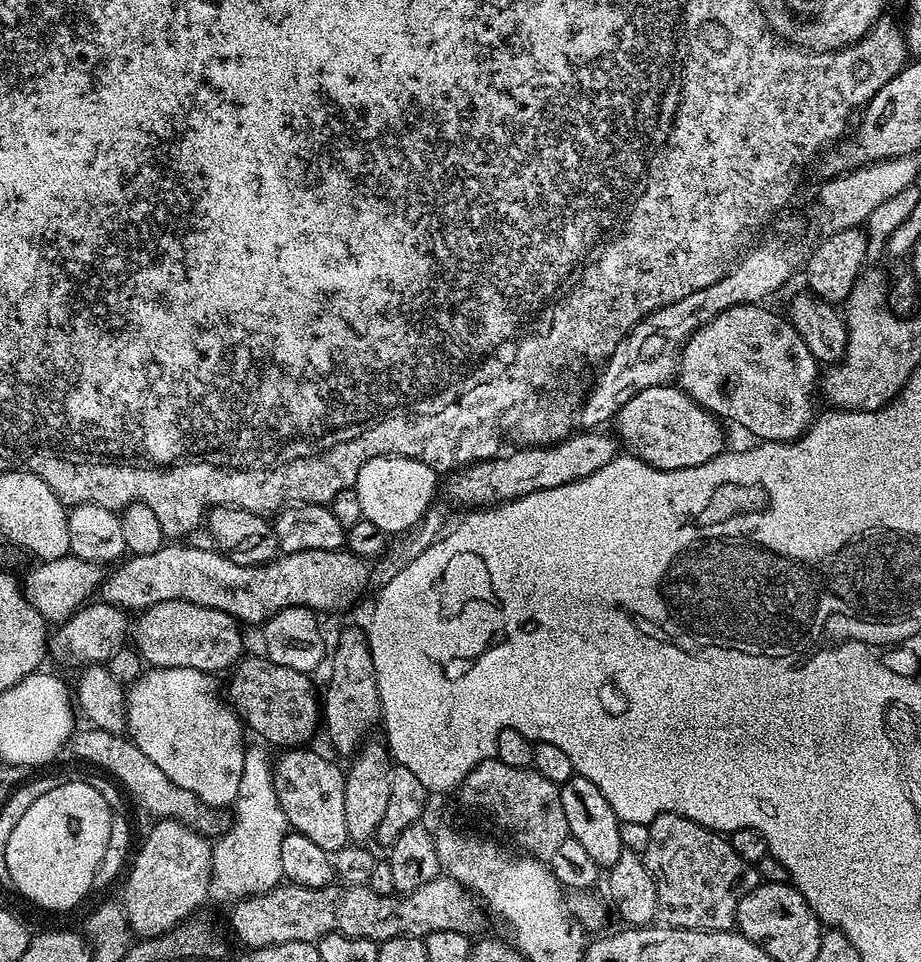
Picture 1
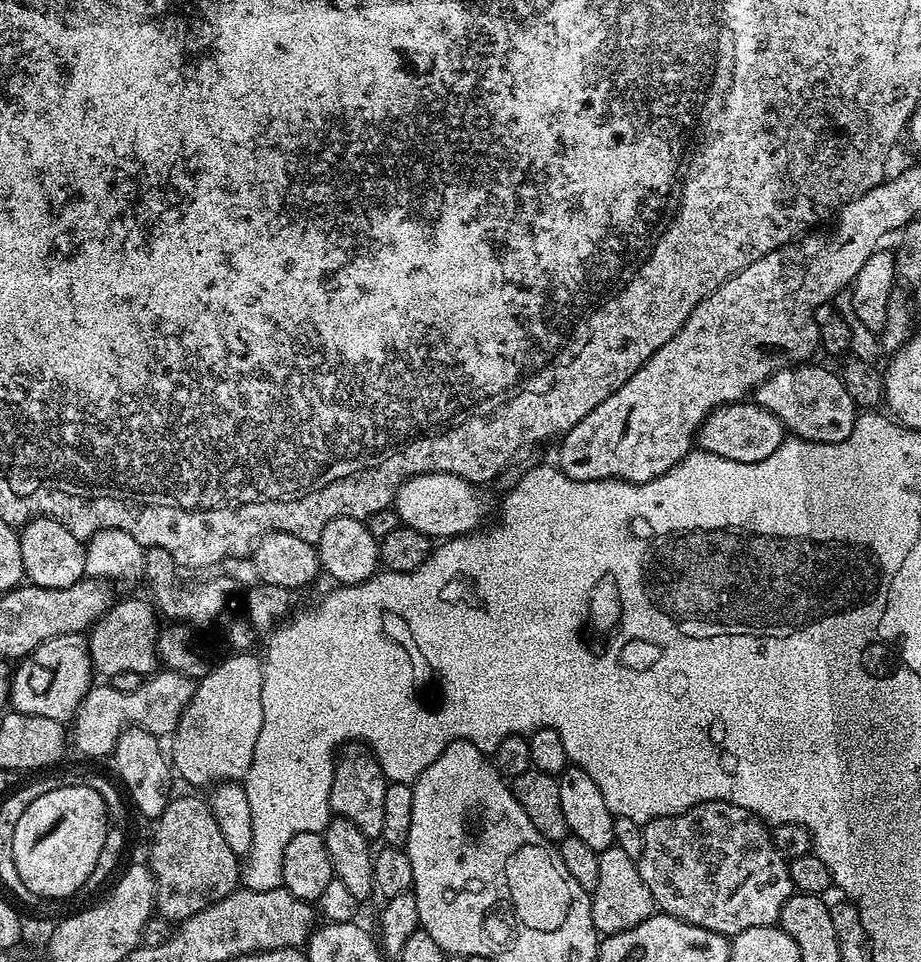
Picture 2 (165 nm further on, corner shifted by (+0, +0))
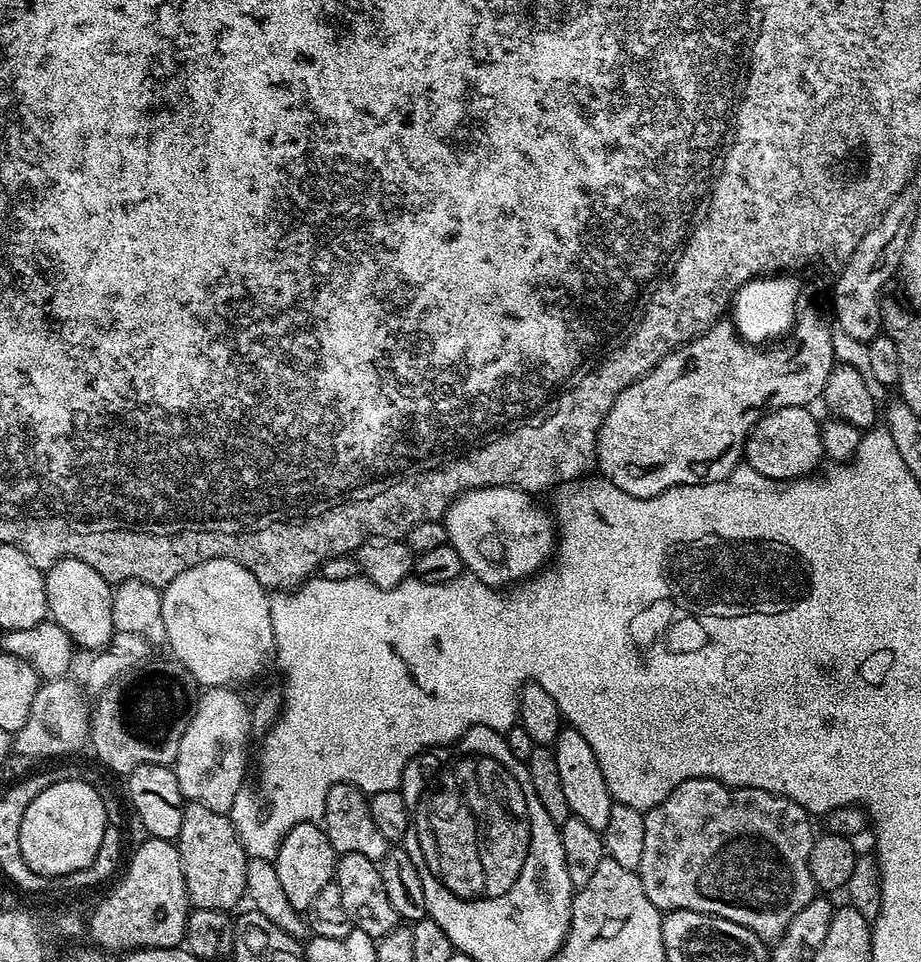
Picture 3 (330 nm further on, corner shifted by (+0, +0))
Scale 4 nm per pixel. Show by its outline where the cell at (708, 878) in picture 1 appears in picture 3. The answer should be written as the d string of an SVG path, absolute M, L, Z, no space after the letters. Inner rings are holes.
M690 778L682 782L672 791L665 800L658 802L658 806L644 812L644 825L646 826L646 839L642 845L642 862L638 875L642 886L646 890L646 898L654 902L654 906L664 912L674 910L690 910L702 912L706 916L726 918L730 922L738 922L738 926L746 926L754 934L758 934L765 942L775 942L786 930L786 926L817 895L818 889L814 878L810 874L810 850L814 839L810 813L801 804L787 800L785 796L775 796L773 792L758 790L757 788L729 788L728 785L711 780L710 778Z

